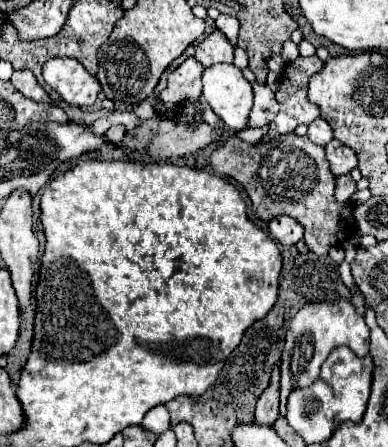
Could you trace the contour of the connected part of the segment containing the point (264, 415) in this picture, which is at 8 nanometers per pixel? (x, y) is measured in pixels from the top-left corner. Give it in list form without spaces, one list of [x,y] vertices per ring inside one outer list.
[[[276,362],[270,384],[256,402],[256,418],[254,420],[258,424],[274,424],[278,418],[278,402],[280,402],[280,362]]]

